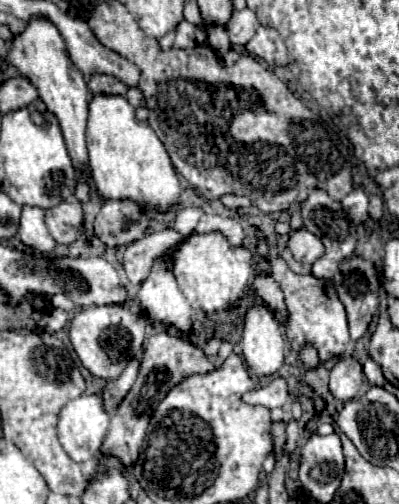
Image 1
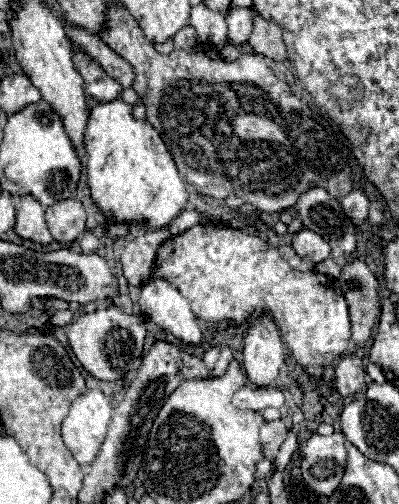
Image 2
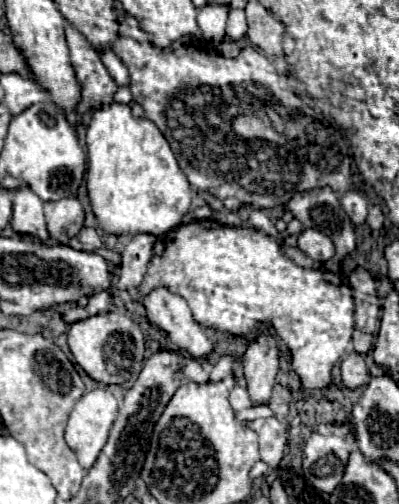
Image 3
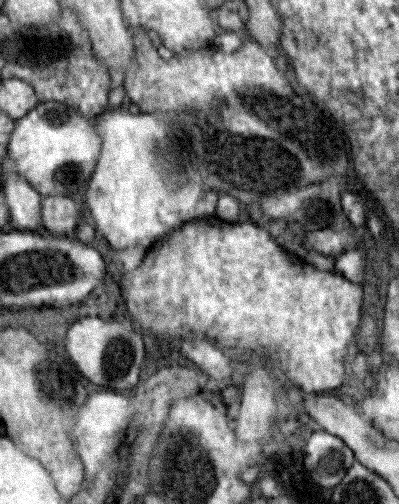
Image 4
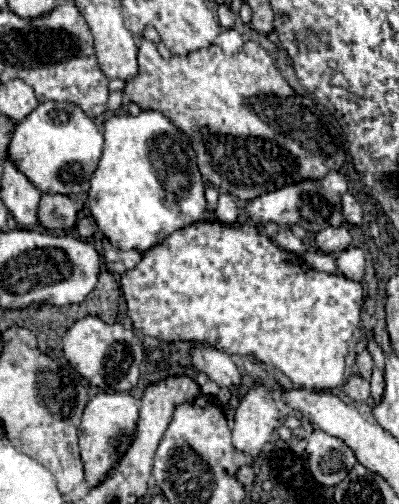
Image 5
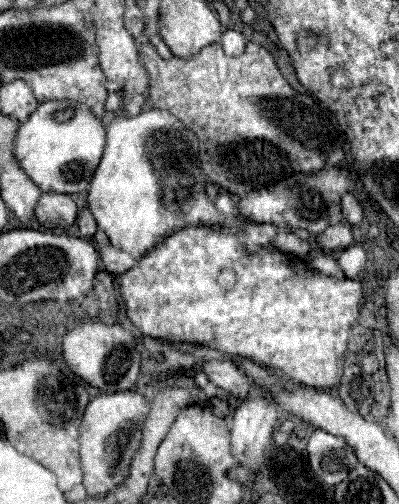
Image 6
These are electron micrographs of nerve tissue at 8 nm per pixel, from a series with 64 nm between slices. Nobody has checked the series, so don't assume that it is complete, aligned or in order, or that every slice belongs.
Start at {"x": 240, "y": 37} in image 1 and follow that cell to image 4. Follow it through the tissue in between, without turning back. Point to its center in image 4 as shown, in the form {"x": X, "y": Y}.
{"x": 232, "y": 23}

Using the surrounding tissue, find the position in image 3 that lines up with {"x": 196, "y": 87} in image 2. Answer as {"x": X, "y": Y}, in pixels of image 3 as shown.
{"x": 196, "y": 87}

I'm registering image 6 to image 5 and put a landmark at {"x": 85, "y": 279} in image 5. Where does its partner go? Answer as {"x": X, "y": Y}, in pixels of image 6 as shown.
{"x": 85, "y": 279}

